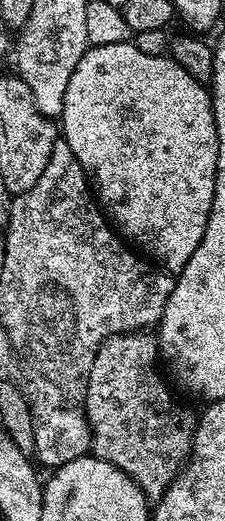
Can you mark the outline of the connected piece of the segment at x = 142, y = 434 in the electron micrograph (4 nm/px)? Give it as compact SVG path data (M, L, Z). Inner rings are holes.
M155 332L118 333L109 337L96 352L92 370L88 372L88 388L84 396L84 411L88 414L88 426L92 428L91 452L136 481L141 494L149 499L159 499L188 464L198 420L195 412L187 413L176 406L160 374L161 357Z

